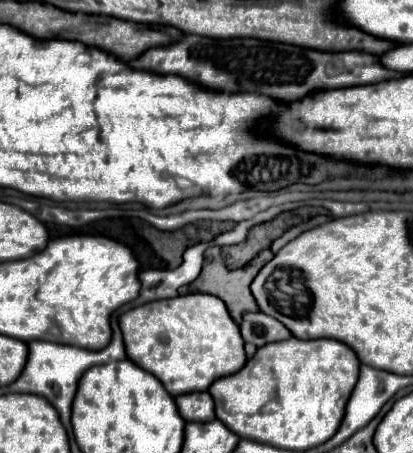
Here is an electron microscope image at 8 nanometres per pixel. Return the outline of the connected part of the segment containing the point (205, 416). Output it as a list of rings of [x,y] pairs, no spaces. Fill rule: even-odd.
[[[191,392],[175,398],[181,416],[187,422],[211,422],[215,420],[215,402],[209,392]]]

